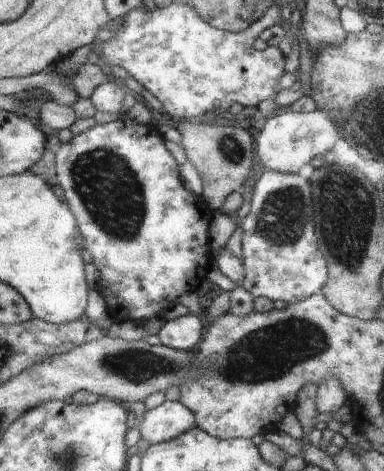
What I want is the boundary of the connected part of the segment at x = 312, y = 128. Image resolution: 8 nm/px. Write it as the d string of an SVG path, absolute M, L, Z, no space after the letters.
M289 108L265 118L257 127L256 152L264 168L274 172L298 174L300 168L310 164L318 154L326 156L340 139L338 125L324 110L297 113Z

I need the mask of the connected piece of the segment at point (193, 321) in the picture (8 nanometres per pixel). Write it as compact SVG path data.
M188 313L185 316L167 320L158 330L162 345L182 351L195 350L202 338L202 324L196 316Z

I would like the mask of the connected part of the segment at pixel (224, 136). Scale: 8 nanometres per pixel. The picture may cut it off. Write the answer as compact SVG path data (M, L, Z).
M184 119L172 123L182 136L179 145L184 148L187 161L192 162L198 174L200 174L203 186L202 197L207 201L207 204L211 204L214 212L220 210L222 204L228 198L228 194L240 190L240 186L246 182L246 178L252 172L252 156L254 156L252 144L254 144L254 140L250 136L250 131L244 130L243 127L221 126L220 124L192 124L192 122Z

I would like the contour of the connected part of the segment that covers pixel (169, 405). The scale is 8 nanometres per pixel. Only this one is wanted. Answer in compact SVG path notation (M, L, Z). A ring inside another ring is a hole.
M165 400L158 407L145 410L137 429L141 438L148 440L151 445L176 440L194 427L195 415L191 410L181 402Z

